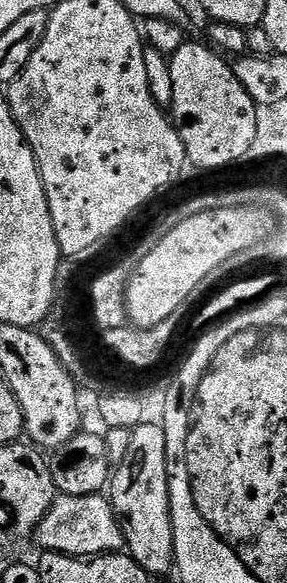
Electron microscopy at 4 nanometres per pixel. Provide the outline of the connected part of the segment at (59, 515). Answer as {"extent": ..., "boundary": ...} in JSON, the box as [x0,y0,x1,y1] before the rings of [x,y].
{"extent":[35,494,125,557],"boundary":[[[58,494],[53,508],[43,517],[35,532],[35,540],[45,553],[72,555],[74,557],[96,557],[117,553],[125,546],[121,523],[113,512],[113,505],[104,494],[87,497],[71,497]]]}

